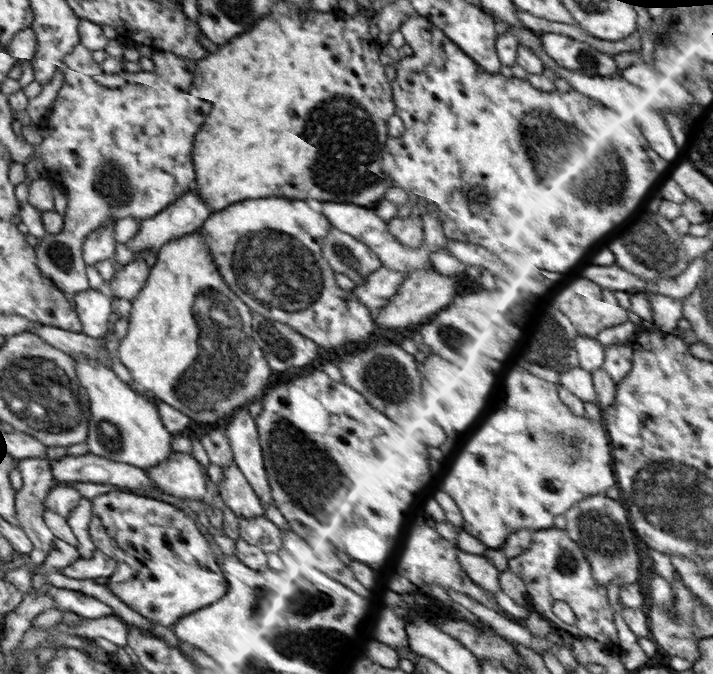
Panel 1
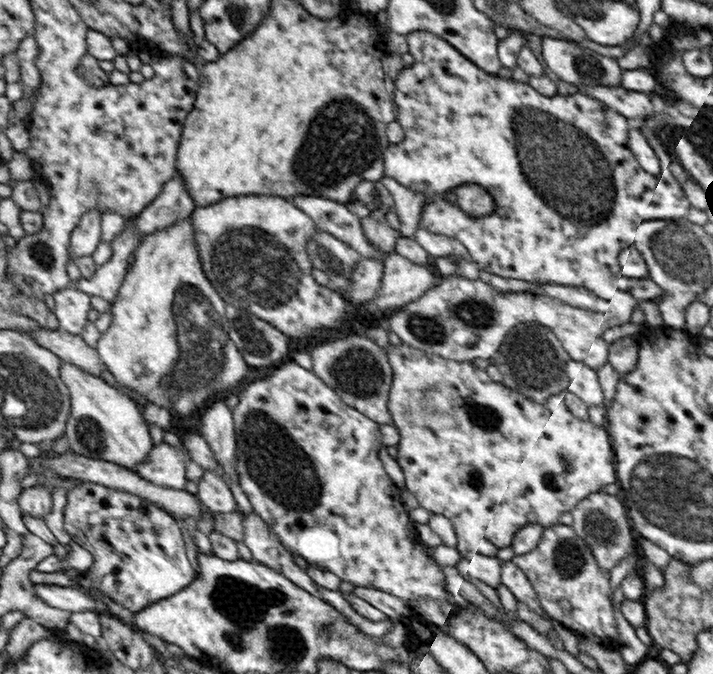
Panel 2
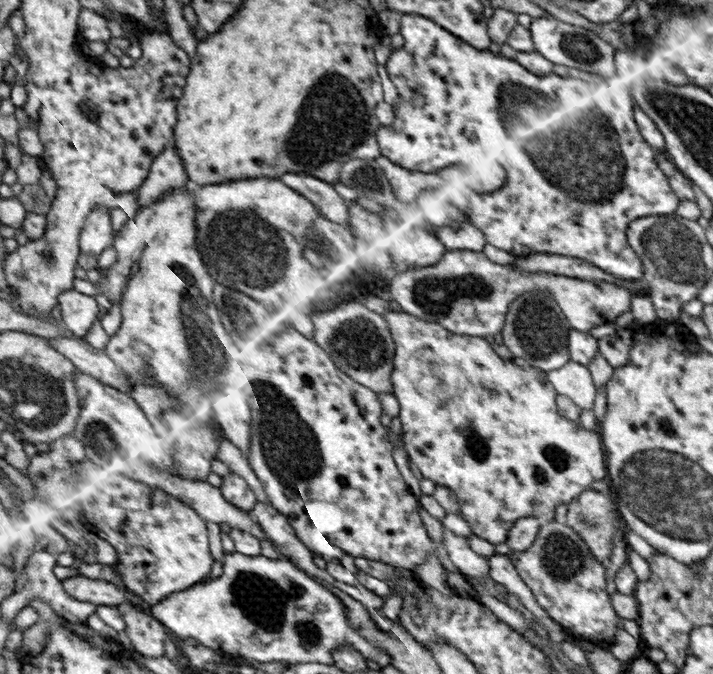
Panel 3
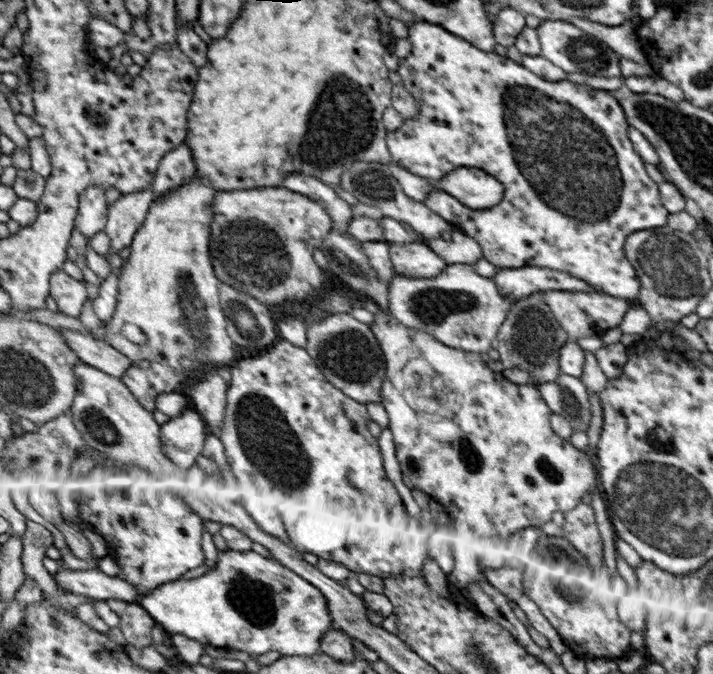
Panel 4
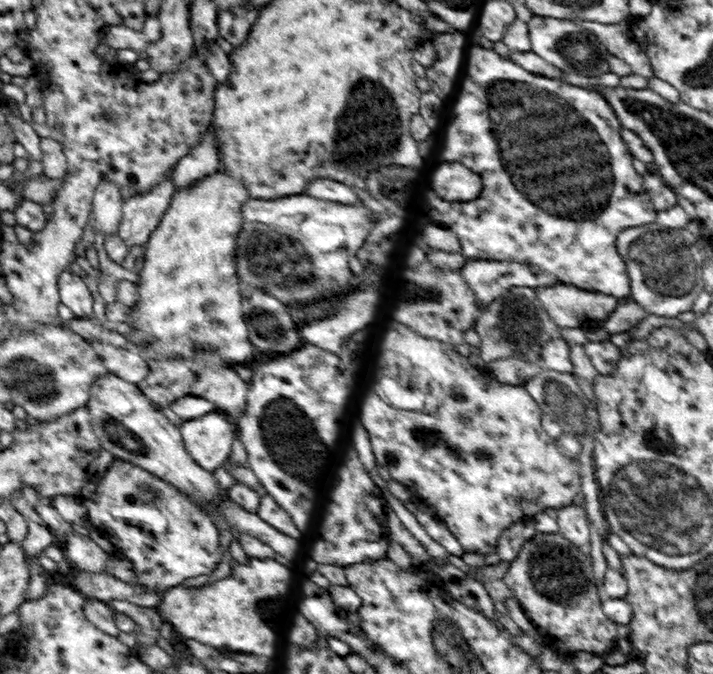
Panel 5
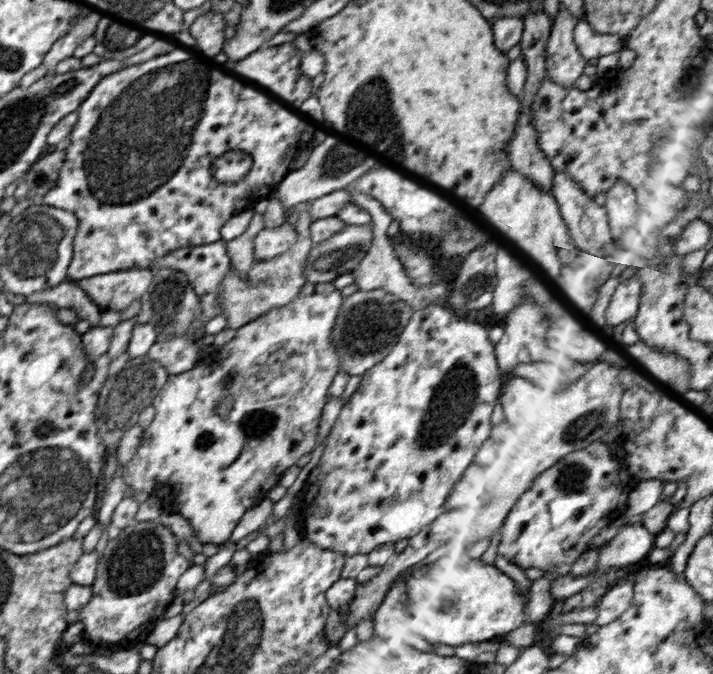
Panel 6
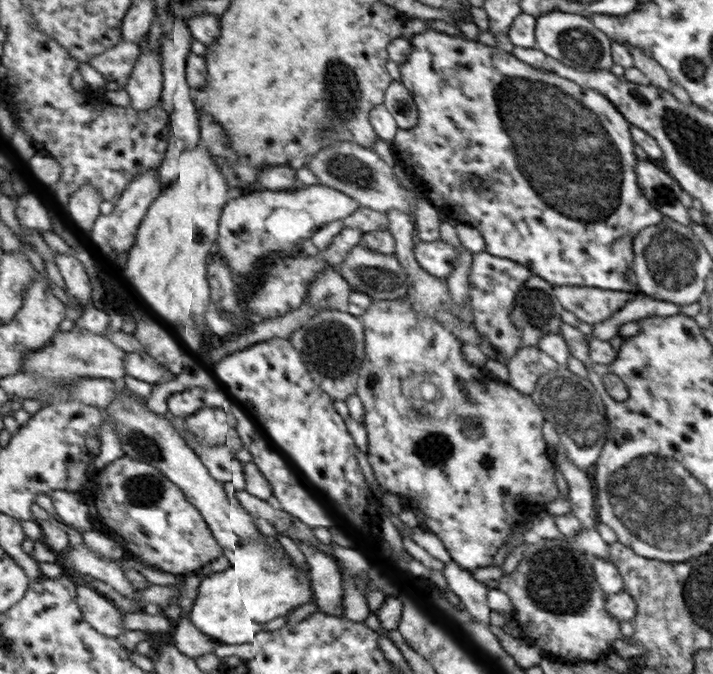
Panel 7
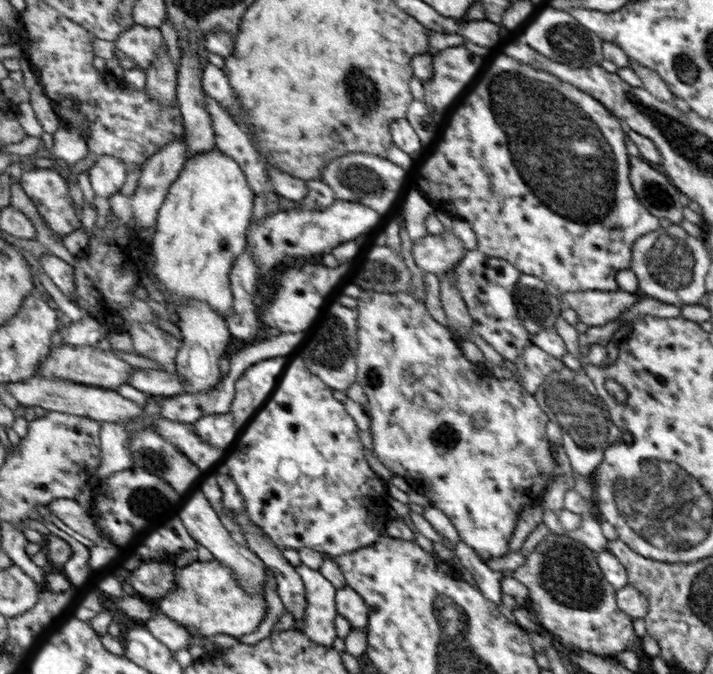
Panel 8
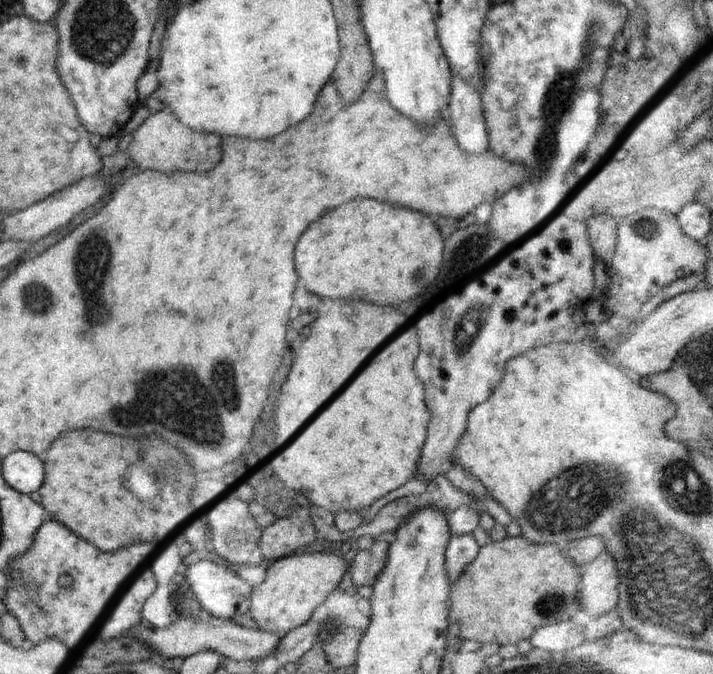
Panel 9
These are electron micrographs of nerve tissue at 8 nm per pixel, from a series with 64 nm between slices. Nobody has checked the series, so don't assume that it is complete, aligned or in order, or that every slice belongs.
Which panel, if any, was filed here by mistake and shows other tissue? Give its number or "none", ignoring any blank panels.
9

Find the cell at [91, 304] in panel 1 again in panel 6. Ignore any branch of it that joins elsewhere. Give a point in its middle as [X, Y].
[622, 304]

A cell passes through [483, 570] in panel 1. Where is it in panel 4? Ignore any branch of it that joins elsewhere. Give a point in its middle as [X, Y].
[467, 568]

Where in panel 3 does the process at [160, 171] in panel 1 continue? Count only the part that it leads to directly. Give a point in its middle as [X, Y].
[98, 126]

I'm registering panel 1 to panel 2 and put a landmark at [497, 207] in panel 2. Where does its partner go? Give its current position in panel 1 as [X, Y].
[499, 204]

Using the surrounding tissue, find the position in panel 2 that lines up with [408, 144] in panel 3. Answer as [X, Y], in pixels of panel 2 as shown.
[416, 164]

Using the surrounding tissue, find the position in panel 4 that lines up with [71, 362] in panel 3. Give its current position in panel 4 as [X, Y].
[64, 346]

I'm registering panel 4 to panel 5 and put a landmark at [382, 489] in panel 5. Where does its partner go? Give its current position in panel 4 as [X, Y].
[402, 495]

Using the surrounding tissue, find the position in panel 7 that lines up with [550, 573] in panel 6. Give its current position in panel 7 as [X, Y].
[163, 579]

